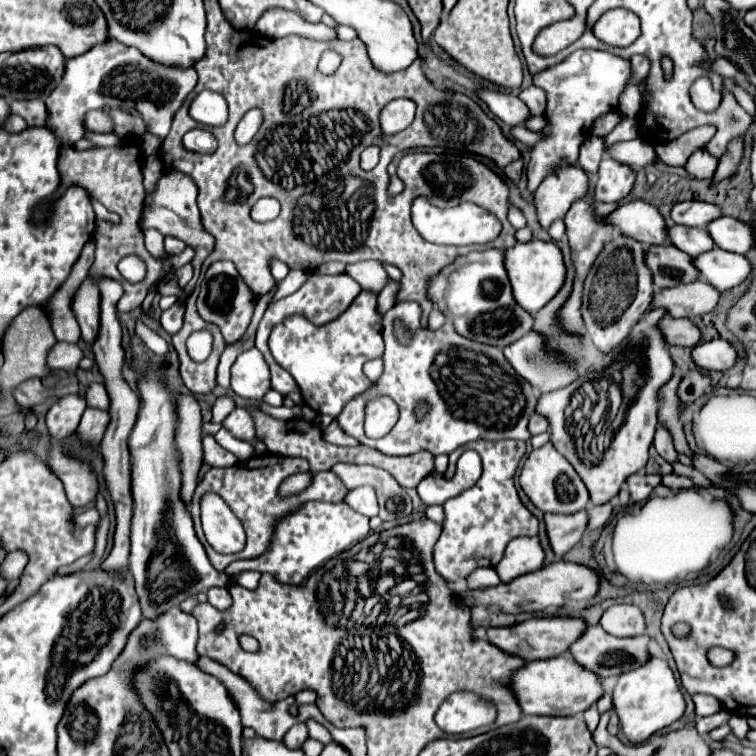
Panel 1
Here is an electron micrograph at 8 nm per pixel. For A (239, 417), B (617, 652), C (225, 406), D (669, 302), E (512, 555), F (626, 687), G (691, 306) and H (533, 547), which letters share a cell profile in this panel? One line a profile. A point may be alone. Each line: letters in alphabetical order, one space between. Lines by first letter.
A
B
C
D G
E H
F

